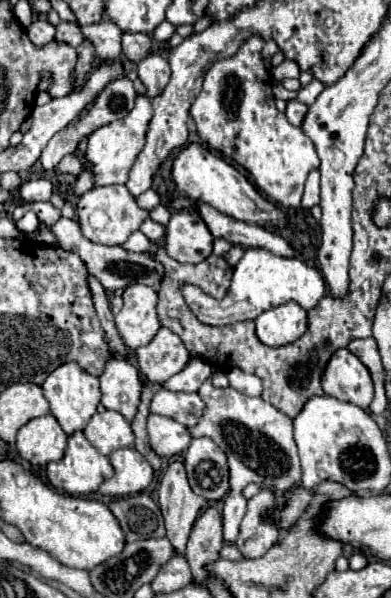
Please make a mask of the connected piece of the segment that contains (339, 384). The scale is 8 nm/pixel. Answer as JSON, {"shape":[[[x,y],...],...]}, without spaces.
{"shape":[[[340,348],[330,356],[320,384],[326,394],[356,404],[364,410],[374,396],[370,372],[366,372],[366,366],[348,348]]]}

